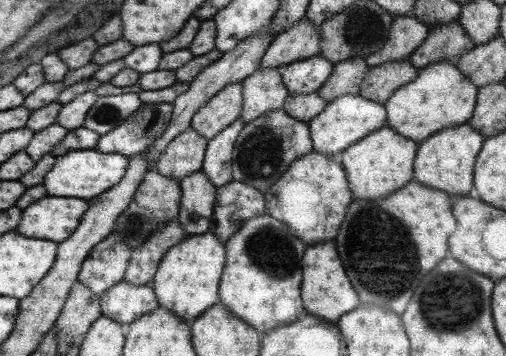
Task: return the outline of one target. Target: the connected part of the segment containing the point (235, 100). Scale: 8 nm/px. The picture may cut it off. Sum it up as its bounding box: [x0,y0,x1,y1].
[190,82,242,141]

